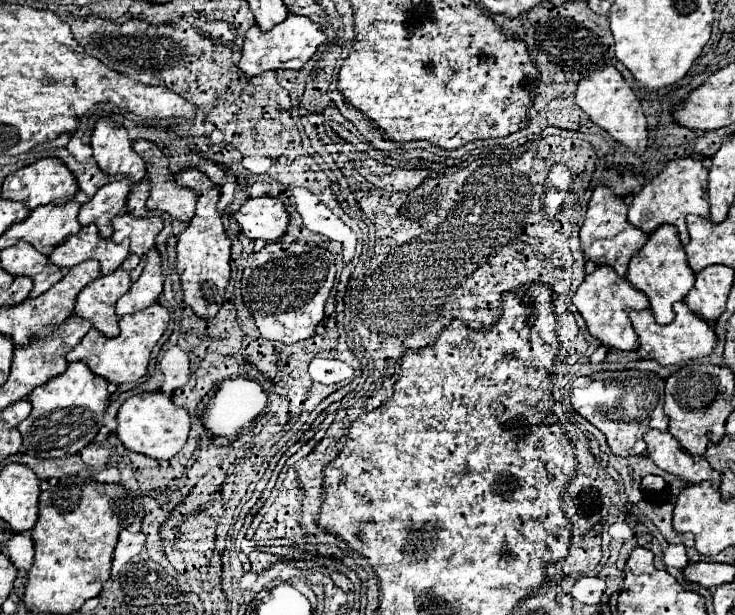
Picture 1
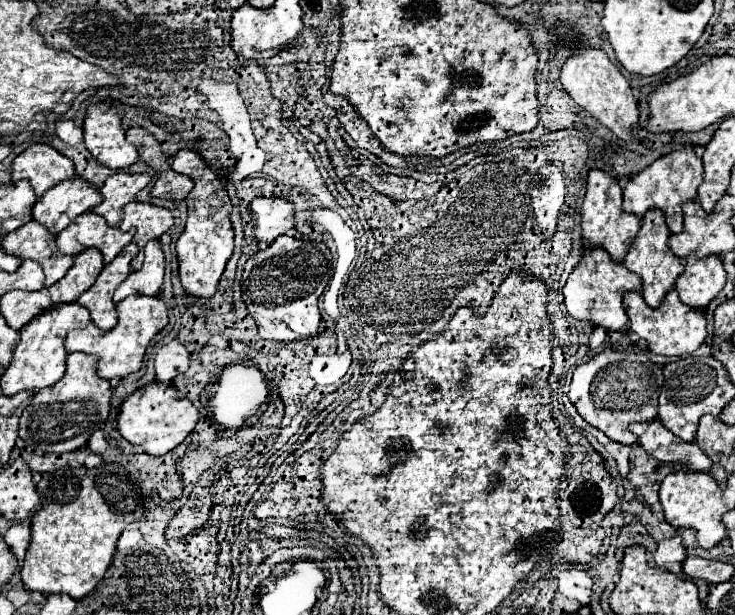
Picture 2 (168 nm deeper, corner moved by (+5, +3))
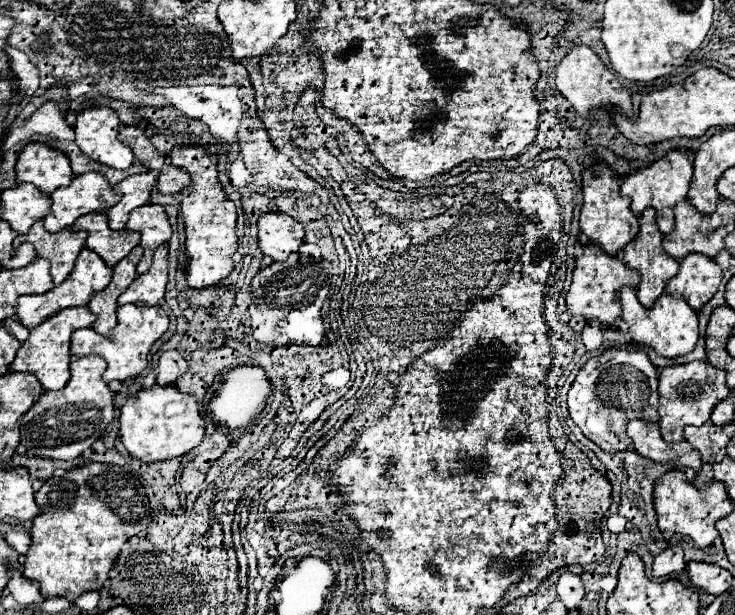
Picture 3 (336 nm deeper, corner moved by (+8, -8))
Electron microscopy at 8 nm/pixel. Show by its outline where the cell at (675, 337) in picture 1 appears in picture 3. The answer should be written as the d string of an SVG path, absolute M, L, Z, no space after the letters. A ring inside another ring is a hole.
M621 288L619 294L623 312L621 318L627 322L629 326L629 336L631 340L639 342L639 344L647 344L651 346L659 356L665 358L677 358L677 356L685 356L689 354L697 340L699 340L699 328L697 328L697 312L687 304L685 296L673 296L669 292L663 292L655 304L651 308L645 308L635 294L635 288Z

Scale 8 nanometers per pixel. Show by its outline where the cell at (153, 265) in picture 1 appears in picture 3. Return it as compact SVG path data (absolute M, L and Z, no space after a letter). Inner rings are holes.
M159 246L153 264L145 274L139 274L131 286L119 296L119 304L143 304L143 306L157 306L163 302L165 286L169 280L169 262L167 262L167 246Z

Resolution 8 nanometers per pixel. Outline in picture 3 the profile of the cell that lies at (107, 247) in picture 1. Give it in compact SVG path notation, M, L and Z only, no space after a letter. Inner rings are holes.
M107 210L103 212L91 212L81 218L77 218L75 226L79 230L87 230L87 244L85 248L91 248L97 252L109 268L113 268L119 260L123 260L137 244L139 244L139 232L131 230L111 230L107 220Z

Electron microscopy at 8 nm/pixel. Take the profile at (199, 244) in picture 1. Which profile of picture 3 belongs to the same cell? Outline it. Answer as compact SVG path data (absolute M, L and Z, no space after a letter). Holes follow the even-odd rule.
M175 146L169 152L171 164L185 168L191 174L191 184L181 192L181 212L185 218L187 232L187 282L191 288L207 288L219 284L235 268L233 254L237 250L237 210L235 204L225 196L217 180L217 154L207 152L203 146Z

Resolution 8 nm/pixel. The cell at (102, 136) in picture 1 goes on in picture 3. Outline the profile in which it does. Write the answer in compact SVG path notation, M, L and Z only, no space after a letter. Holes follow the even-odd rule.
M95 106L95 108L87 108L87 110L77 114L77 122L75 122L75 142L77 142L77 146L91 160L97 160L97 162L107 164L107 166L117 168L117 170L127 170L133 164L135 156L133 156L129 146L119 142L117 134L119 134L119 118L117 118L113 108L109 108L109 106Z

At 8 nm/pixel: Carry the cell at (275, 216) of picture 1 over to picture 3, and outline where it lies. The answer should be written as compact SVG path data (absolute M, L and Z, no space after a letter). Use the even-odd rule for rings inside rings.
M269 212L263 214L257 222L259 226L259 248L265 256L271 256L275 262L287 260L289 254L297 252L303 244L303 226L283 214L283 212Z

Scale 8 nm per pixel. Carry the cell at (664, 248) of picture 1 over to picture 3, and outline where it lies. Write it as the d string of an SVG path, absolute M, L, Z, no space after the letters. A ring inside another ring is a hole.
M645 208L641 218L639 218L639 224L641 224L639 226L639 234L623 248L623 262L627 266L639 270L641 284L637 288L637 296L639 296L639 302L649 308L655 302L655 298L665 292L667 280L677 274L679 262L673 256L667 256L667 252L663 252L663 246L661 246L663 234L659 232L659 228L655 224L655 208Z

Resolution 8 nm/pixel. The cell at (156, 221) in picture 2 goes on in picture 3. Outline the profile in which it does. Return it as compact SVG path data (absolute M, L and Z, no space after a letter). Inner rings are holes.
M147 204L143 208L133 210L131 218L127 222L127 230L141 232L141 246L143 246L145 254L137 264L137 274L143 274L149 270L149 266L153 262L155 250L159 246L167 244L171 238L171 224L169 224L165 206Z

